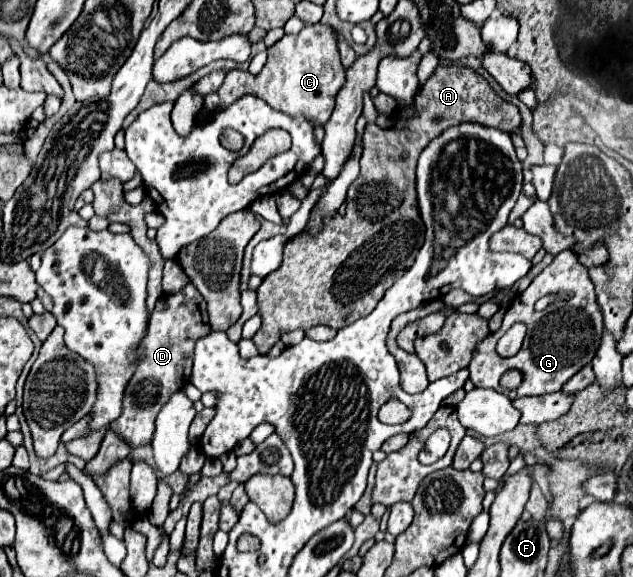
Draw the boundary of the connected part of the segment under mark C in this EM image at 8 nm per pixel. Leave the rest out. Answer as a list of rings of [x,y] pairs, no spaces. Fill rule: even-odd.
[[[306,24],[299,34],[285,34],[274,46],[268,48],[268,62],[260,74],[230,70],[222,88],[206,96],[204,106],[208,110],[222,110],[234,104],[244,94],[256,94],[272,108],[286,112],[288,116],[304,116],[314,126],[324,126],[334,110],[334,98],[346,82],[344,66],[338,52],[336,30],[324,24]]]

